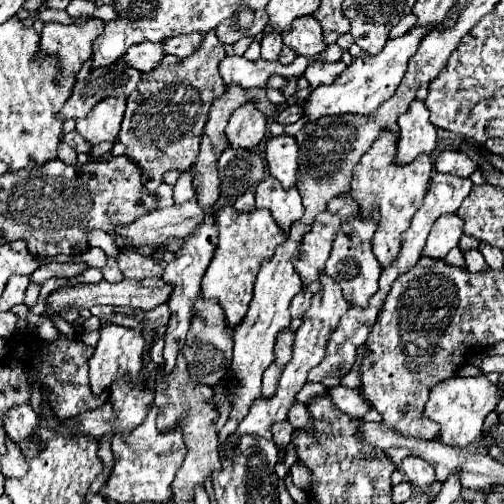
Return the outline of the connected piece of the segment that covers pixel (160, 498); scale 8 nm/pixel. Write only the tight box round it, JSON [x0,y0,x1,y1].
[102,405,186,503]

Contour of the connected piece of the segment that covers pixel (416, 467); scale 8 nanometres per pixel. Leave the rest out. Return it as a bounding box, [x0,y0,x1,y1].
[400,455,436,491]

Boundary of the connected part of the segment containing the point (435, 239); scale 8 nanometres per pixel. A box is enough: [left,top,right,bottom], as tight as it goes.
[422,213,462,261]

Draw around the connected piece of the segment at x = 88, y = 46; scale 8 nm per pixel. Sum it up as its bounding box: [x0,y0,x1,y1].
[34,19,104,77]

